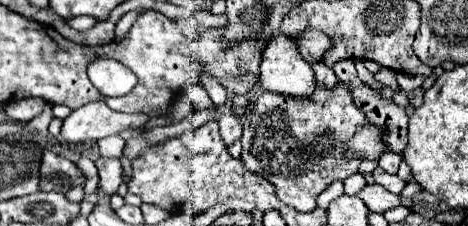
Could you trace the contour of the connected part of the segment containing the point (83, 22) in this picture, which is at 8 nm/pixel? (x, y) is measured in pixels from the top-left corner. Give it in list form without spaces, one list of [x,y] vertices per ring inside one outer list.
[[[79,16],[79,18],[67,20],[67,24],[71,28],[75,28],[75,30],[79,30],[79,32],[87,32],[87,30],[91,30],[97,24],[97,20],[93,16]]]

